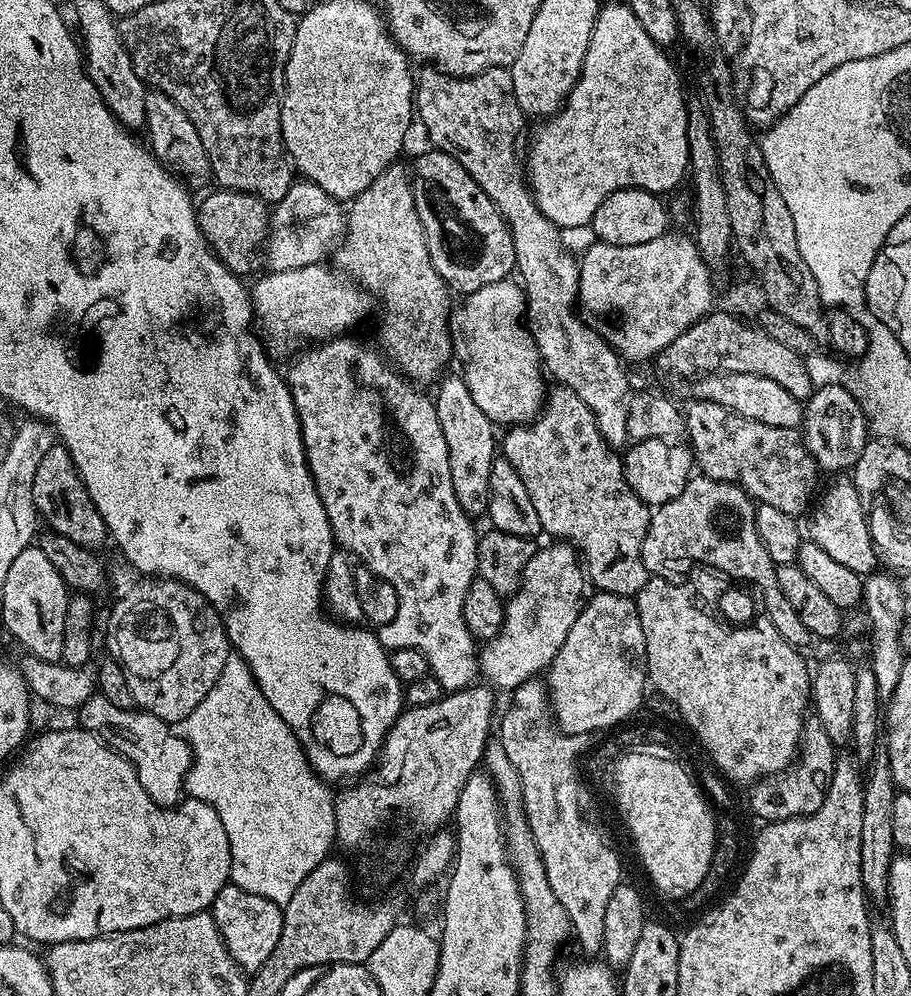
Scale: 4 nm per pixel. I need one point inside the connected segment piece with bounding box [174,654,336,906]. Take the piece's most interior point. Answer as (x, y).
(280, 817)

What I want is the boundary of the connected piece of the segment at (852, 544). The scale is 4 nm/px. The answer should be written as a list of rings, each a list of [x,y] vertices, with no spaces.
[[[838,474],[831,480],[814,510],[809,539],[823,548],[834,562],[849,567],[861,576],[871,575],[878,563],[872,550],[865,503],[849,475]]]

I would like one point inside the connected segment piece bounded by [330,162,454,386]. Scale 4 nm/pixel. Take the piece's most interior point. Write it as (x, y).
(383, 249)

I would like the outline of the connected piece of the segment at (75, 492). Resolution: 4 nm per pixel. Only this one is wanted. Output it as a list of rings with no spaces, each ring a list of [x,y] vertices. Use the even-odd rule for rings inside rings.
[[[55,446],[43,455],[34,477],[33,498],[39,519],[43,523],[45,520],[51,531],[62,534],[62,538],[70,538],[70,542],[93,550],[99,549],[99,544],[109,539],[110,533],[102,514],[98,514],[70,454],[63,446]]]

